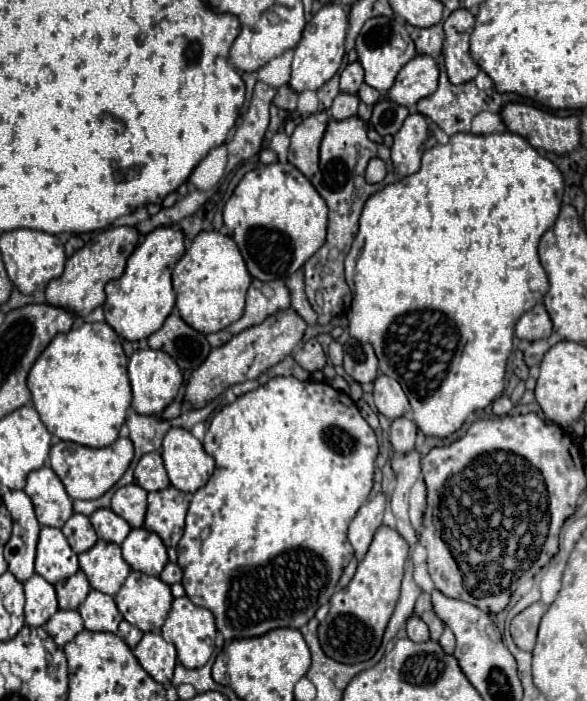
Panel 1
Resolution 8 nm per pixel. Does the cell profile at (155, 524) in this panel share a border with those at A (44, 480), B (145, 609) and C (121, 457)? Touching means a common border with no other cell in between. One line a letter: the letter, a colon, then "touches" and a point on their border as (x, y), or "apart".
A: apart
B: apart
C: apart

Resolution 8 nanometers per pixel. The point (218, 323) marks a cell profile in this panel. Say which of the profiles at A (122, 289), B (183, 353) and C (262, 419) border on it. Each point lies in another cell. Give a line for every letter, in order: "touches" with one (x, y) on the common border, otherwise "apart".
A: touches (171, 278)
B: touches (188, 324)
C: apart

